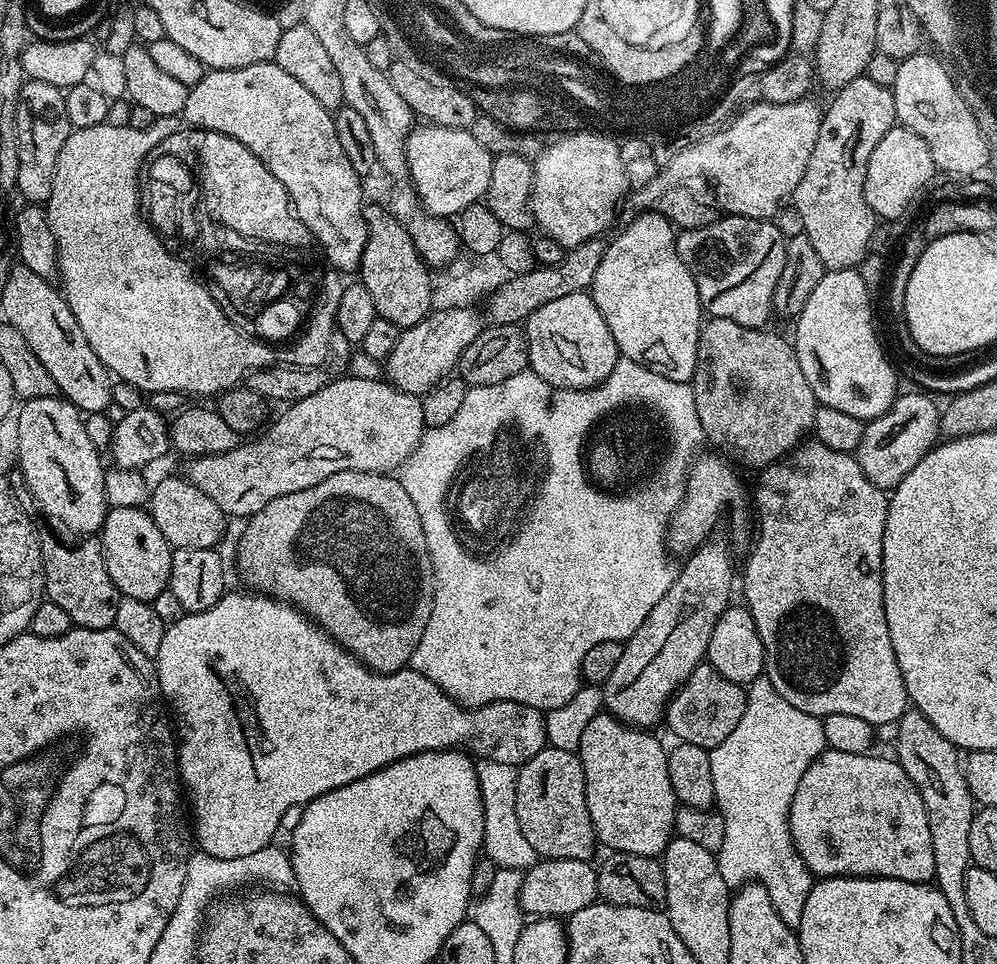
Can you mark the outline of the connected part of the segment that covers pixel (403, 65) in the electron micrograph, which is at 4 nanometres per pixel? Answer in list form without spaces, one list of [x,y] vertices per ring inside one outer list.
[[[393,59],[387,70],[388,81],[398,95],[410,106],[413,117],[438,127],[471,129],[478,115],[478,109],[468,92],[455,79],[426,61]]]

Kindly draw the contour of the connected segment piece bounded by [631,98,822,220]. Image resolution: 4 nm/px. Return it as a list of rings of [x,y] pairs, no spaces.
[[[812,98],[785,104],[757,102],[749,104],[739,115],[679,151],[646,186],[635,189],[631,193],[631,211],[639,214],[655,209],[661,192],[673,184],[704,179],[716,187],[715,203],[727,215],[772,220],[796,191],[806,162],[810,162],[814,142],[818,142],[822,108]]]

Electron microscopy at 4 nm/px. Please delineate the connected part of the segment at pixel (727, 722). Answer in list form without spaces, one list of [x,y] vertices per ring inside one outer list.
[[[702,663],[695,668],[690,678],[680,685],[679,690],[669,700],[666,709],[666,725],[668,724],[669,730],[676,735],[675,739],[679,743],[714,749],[722,742],[726,742],[726,737],[734,731],[734,726],[738,726],[738,721],[742,719],[742,714],[746,714],[747,697],[745,685],[730,682],[730,678],[722,678],[722,674],[718,674],[718,670],[714,670],[712,664]]]

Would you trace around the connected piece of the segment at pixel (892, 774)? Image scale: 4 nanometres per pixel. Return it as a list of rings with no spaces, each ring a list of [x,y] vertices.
[[[828,748],[802,774],[794,802],[790,802],[790,834],[792,845],[813,877],[879,876],[902,882],[927,884],[935,874],[934,848],[922,795],[907,777],[896,758],[887,760],[873,754],[842,754]]]

